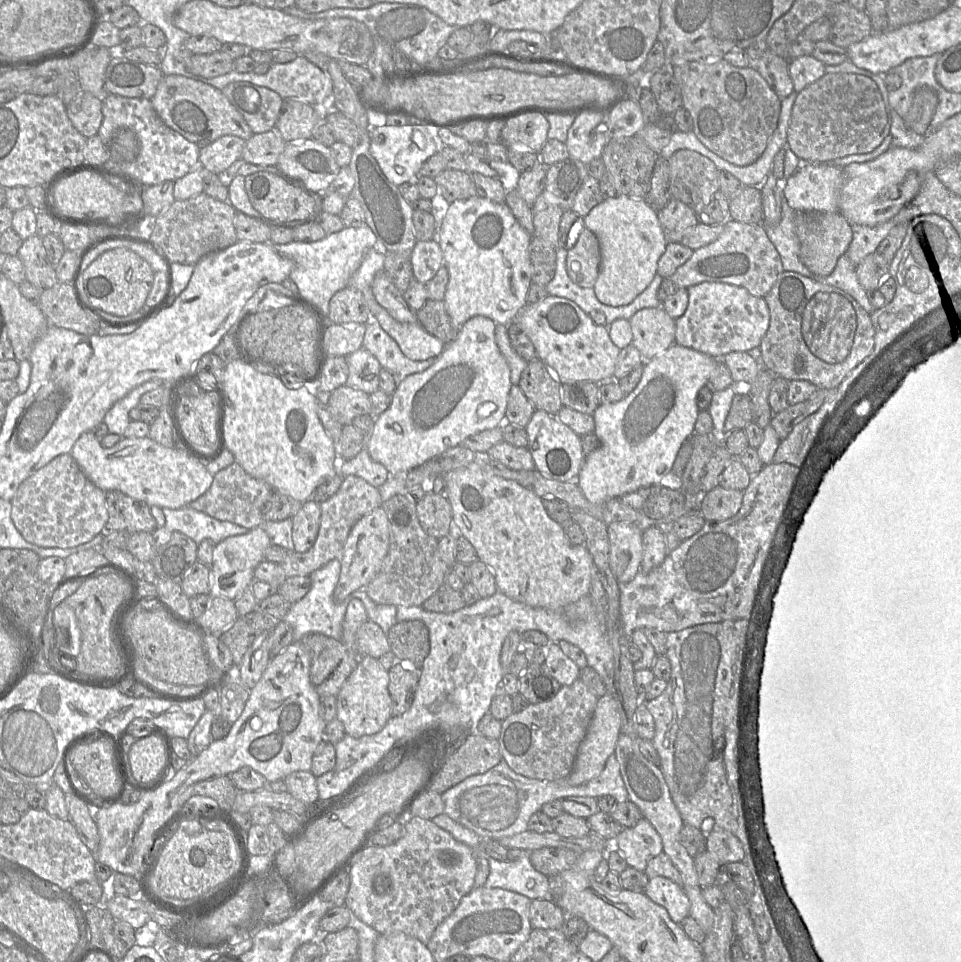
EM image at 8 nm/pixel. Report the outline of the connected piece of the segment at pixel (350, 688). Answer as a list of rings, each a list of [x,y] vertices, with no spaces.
[[[360,656],[358,664],[337,695],[336,718],[342,722],[346,735],[362,737],[379,732],[391,717],[391,698],[388,692],[389,675],[377,659]]]

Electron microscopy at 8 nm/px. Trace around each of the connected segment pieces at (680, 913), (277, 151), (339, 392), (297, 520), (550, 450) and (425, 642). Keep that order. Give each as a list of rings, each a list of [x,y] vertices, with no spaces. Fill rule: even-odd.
[[[664,877],[651,878],[644,893],[656,904],[665,908],[670,918],[679,924],[689,916],[690,903],[683,888]]]
[[[275,128],[268,132],[253,134],[245,143],[242,159],[255,165],[277,165],[286,144]]]
[[[346,384],[328,395],[327,405],[333,418],[343,426],[352,424],[357,416],[369,415],[371,409],[369,395]]]
[[[307,500],[293,517],[292,538],[296,552],[306,552],[315,543],[321,519],[320,503]]]
[[[536,409],[525,430],[528,436],[527,449],[534,460],[535,469],[541,475],[562,482],[577,479],[585,460],[581,446],[581,436],[563,424],[556,416],[551,416],[543,410]]]
[[[422,620],[397,621],[387,633],[396,661],[420,671],[430,652],[430,633]]]

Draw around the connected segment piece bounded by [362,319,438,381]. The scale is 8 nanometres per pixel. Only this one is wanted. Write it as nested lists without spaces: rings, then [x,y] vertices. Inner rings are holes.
[[[376,320],[366,323],[366,331],[362,348],[369,351],[393,376],[401,381],[405,377],[423,372],[438,359],[430,358],[424,361],[413,361],[404,356],[396,341],[389,336]]]

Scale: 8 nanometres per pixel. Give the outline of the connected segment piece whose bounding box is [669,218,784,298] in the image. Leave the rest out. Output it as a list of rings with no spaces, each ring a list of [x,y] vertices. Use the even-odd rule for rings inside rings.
[[[727,218],[721,235],[714,242],[693,250],[691,257],[669,278],[680,289],[702,282],[728,283],[764,298],[783,271],[781,258],[762,224],[746,224]]]

